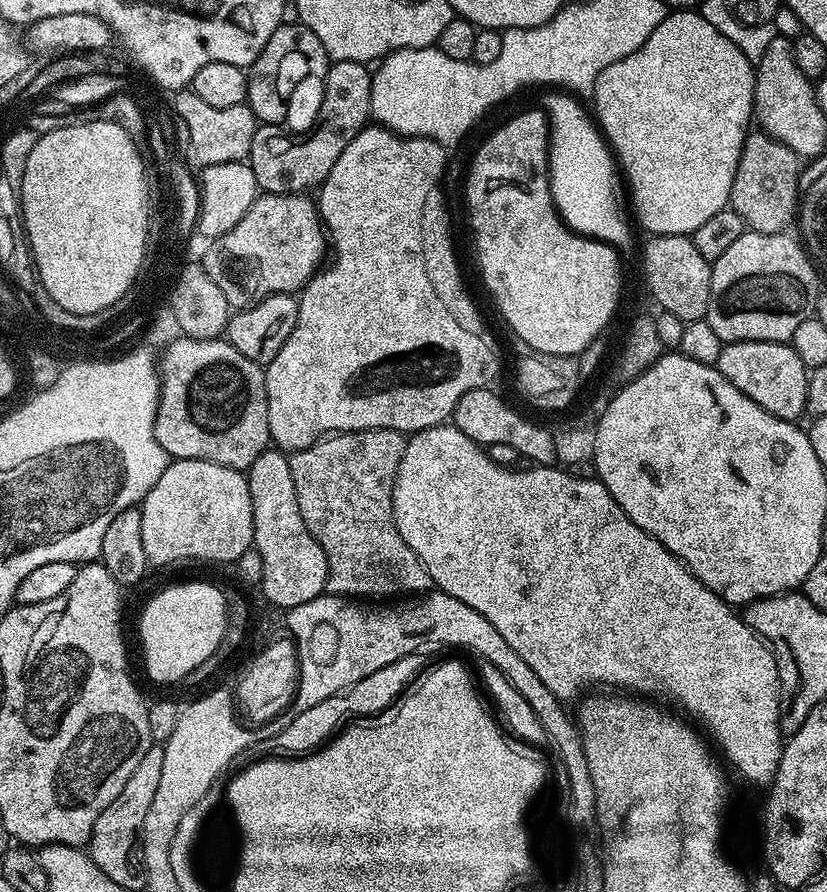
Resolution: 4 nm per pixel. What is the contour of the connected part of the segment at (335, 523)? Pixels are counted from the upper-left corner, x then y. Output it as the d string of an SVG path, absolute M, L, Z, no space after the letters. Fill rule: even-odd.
M385 428L333 432L331 436L323 436L310 446L288 456L298 510L302 510L302 522L306 522L306 530L310 530L310 534L326 554L326 588L331 595L345 598L412 598L433 587L426 566L422 566L418 554L414 554L414 550L410 550L406 542L402 542L402 534L398 534L398 526L394 522L392 487L405 443L405 433Z

